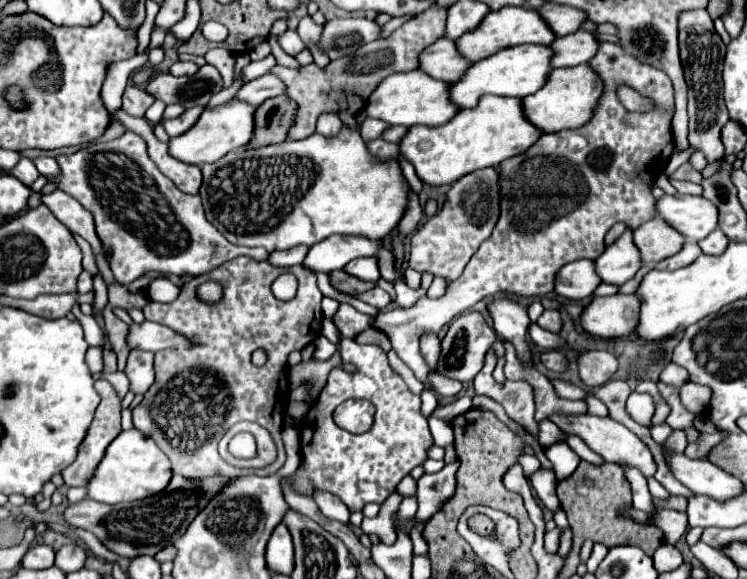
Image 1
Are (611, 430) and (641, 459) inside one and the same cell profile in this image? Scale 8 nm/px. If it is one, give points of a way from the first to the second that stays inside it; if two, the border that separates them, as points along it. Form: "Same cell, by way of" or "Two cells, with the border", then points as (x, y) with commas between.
Same cell, by way of (640, 459)

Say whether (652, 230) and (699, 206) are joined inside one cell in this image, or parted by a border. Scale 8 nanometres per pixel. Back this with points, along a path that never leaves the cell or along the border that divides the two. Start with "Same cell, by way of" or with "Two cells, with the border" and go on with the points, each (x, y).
Two cells, with the border (657, 216), (667, 221), (667, 223), (669, 223), (671, 227), (674, 227), (677, 231), (679, 231), (679, 233), (682, 233), (686, 237), (686, 240)

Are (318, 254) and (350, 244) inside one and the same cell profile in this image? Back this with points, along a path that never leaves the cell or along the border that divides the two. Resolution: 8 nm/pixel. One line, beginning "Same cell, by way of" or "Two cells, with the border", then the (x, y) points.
Same cell, by way of (334, 247)

